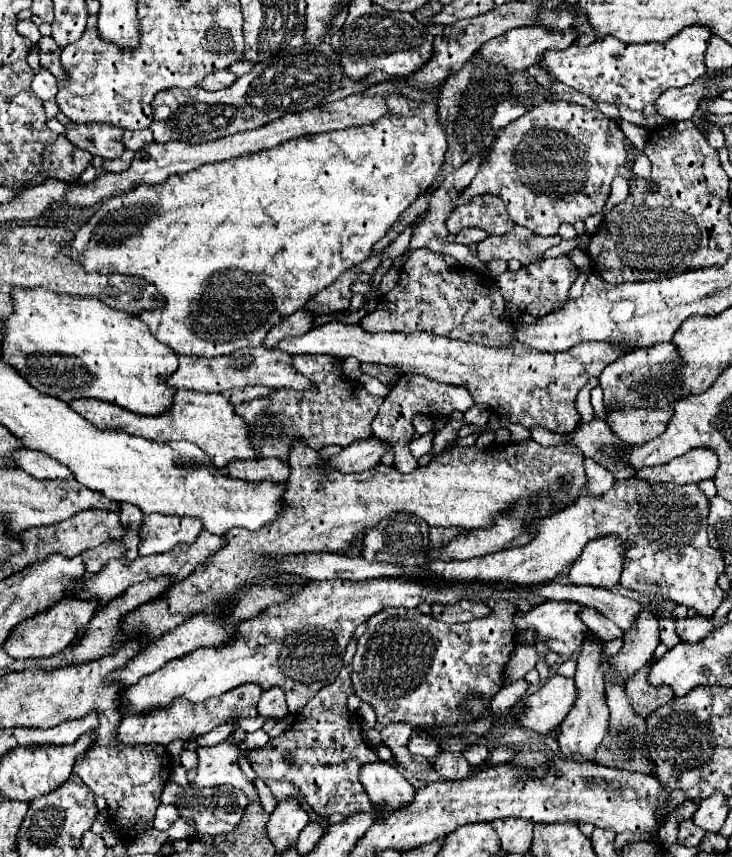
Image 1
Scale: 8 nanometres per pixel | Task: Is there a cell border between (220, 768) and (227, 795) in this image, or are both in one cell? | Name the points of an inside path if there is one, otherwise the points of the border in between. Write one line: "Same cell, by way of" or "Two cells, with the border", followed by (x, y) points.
Two cells, with the border (191, 784), (198, 789), (215, 787), (221, 784), (233, 785), (247, 794), (251, 802)

